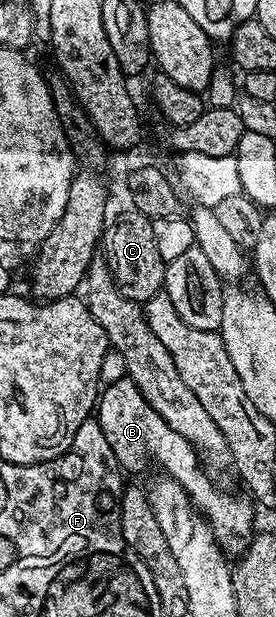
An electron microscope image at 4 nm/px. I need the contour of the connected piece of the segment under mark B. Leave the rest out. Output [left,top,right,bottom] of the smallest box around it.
[97,376,256,554]

